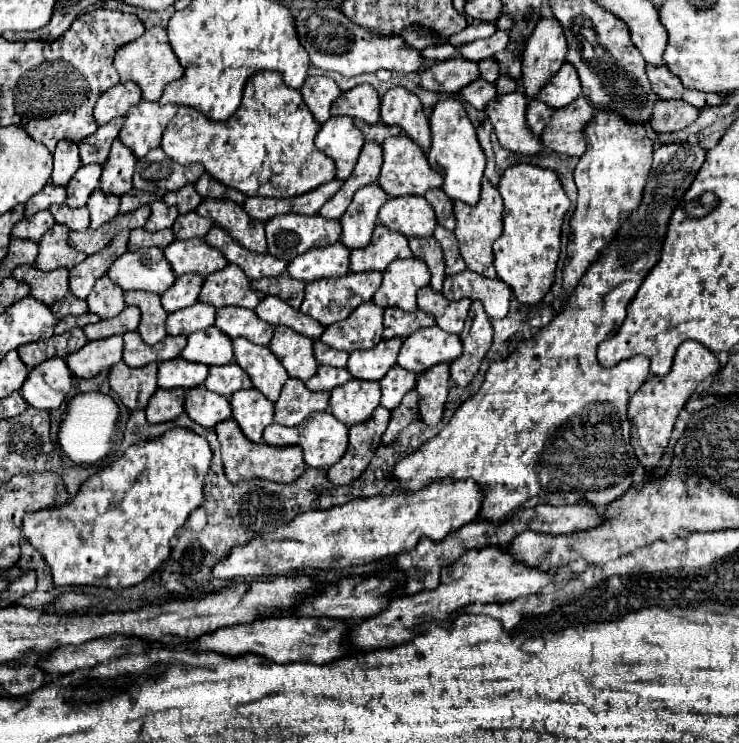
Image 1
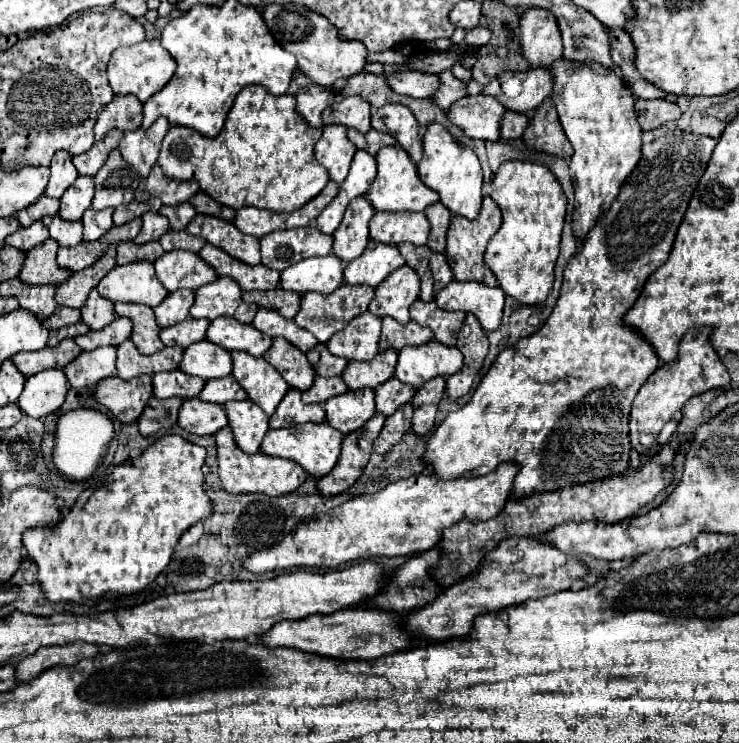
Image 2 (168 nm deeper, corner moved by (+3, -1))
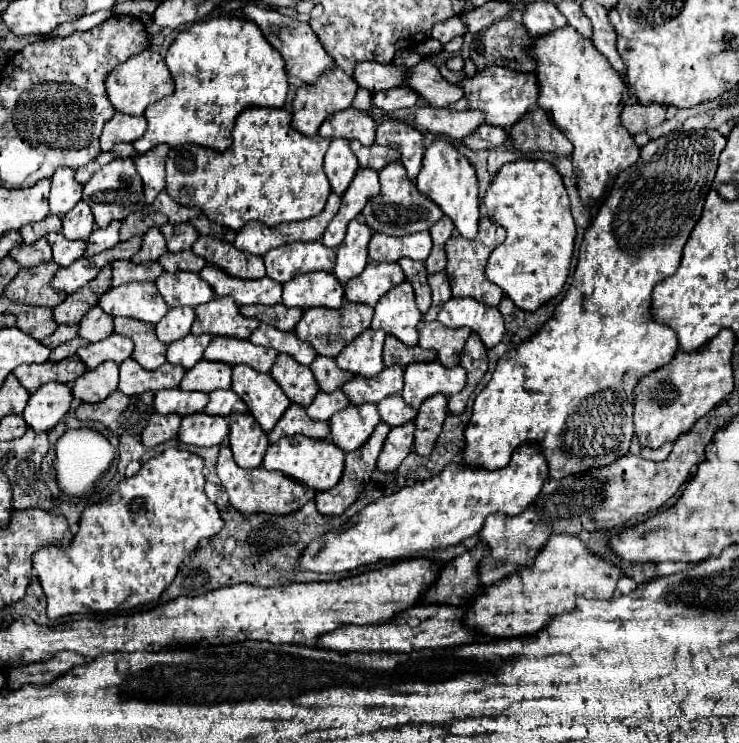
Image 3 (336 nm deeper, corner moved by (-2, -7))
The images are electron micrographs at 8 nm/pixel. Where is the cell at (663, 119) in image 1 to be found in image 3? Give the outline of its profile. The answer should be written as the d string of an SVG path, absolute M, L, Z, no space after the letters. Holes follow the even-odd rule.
M626 104L620 120L622 120L622 126L626 126L630 134L640 134L666 120L666 106L642 106L642 104L630 106Z

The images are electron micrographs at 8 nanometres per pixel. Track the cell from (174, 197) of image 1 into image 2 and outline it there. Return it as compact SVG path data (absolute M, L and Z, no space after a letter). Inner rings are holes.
M185 202L181 206L161 206L159 214L169 220L169 226L171 226L169 230L175 230L177 232L181 228L187 228L189 220L193 220L193 216L197 212L195 212L195 208L189 202Z

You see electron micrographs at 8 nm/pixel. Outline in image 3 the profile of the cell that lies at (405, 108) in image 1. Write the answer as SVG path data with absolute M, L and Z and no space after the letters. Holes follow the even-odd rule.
M386 120L378 124L376 128L376 142L378 144L390 144L402 154L402 164L408 172L410 180L416 180L420 168L422 168L422 158L424 158L424 136L418 128L398 122L398 120Z

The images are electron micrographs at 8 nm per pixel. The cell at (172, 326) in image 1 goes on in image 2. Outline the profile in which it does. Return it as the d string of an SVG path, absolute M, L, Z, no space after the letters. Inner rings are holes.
M183 320L181 324L169 326L161 330L161 342L167 342L165 346L179 346L179 348L187 348L195 342L205 340L205 332L209 328L209 320Z

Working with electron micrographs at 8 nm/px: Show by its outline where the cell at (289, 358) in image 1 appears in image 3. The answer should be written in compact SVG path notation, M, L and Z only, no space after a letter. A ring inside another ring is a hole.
M278 354L270 374L286 392L286 396L300 406L310 406L320 390L312 370L298 364L294 358L290 358L290 354Z

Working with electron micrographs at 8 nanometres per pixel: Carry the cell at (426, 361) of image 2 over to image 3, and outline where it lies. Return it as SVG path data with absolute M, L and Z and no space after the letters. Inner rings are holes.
M412 362L404 368L404 392L402 398L418 408L426 398L442 392L446 396L456 394L466 384L466 370L458 364L454 368L446 368L432 362Z

